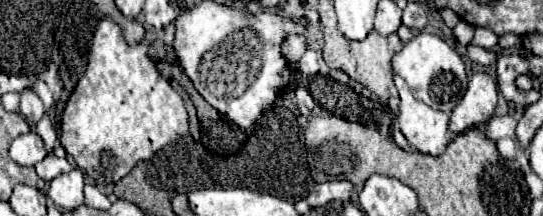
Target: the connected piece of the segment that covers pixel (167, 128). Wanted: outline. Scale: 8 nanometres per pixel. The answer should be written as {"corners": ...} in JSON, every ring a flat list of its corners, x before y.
{"corners":[[107,18,101,20,93,36,85,74,79,78,73,94,67,100,67,106,61,118,59,140,67,156,71,156,77,168,89,174,89,178,95,184,119,182,123,176,131,172,131,168,137,162,153,158,157,150,161,150,163,146,171,144,175,138,185,136,189,132,187,110,183,106,183,98,171,88,169,80,165,80,157,72,157,68,147,56,147,50,149,46,143,42,129,46,121,36,121,28,113,20,107,20]]}

